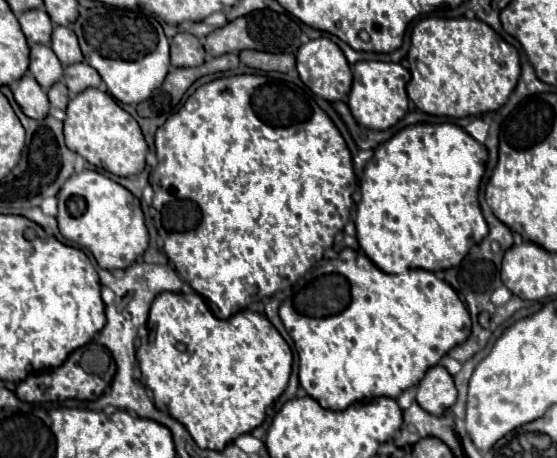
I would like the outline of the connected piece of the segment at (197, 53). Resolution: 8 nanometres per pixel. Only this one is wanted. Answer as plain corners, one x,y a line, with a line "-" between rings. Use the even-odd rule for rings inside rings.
176,34
170,42
172,66
200,66
204,62
204,48
192,34

